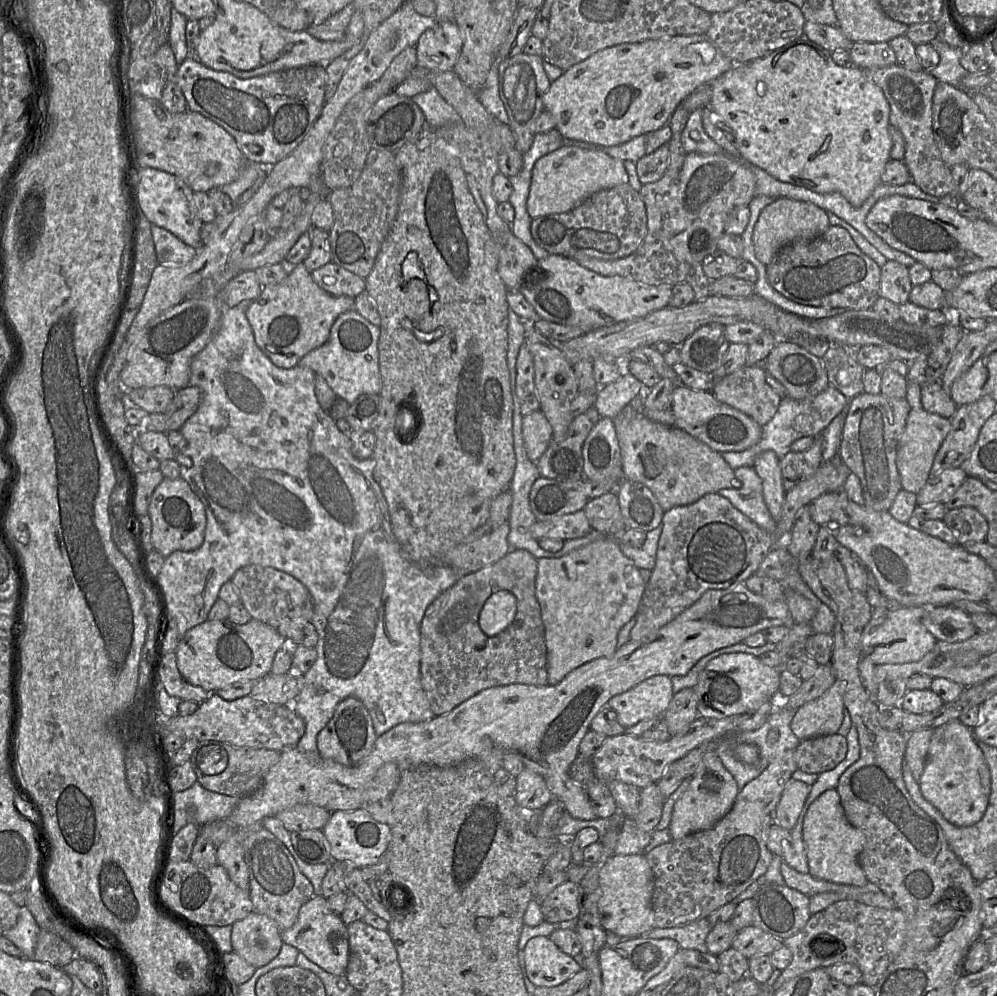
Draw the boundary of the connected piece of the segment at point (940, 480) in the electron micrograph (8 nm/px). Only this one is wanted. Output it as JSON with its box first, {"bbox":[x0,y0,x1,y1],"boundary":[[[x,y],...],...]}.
{"bbox":[917,467,967,507],"boundary":[[[961,467],[945,469],[935,476],[930,476],[917,494],[917,505],[928,507],[937,503],[945,504],[967,476]]]}

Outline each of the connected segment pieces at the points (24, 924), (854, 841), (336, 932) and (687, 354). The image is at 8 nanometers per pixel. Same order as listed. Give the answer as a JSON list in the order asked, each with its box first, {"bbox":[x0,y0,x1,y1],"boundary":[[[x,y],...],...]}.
[{"bbox":[2,905,40,959],"boundary":[[[24,905],[19,907],[19,916],[15,926],[2,936],[19,948],[23,958],[33,959],[40,927],[30,910]]]},{"bbox":[803,789,867,886],"boundary":[[[836,789],[825,791],[809,806],[804,817],[803,840],[808,873],[811,876],[837,884],[864,886],[867,883],[858,861],[858,856],[865,847],[866,837],[847,820]]]},{"bbox":[281,895,349,976],"boundary":[[[322,895],[310,898],[301,906],[293,926],[281,933],[281,938],[283,943],[295,947],[320,968],[341,976],[345,974],[349,957],[347,925],[328,909],[326,900]]]},{"bbox":[680,324,730,373],"boundary":[[[708,324],[698,328],[680,344],[680,362],[684,365],[706,373],[712,373],[721,363],[730,343],[724,336],[723,326]]]}]

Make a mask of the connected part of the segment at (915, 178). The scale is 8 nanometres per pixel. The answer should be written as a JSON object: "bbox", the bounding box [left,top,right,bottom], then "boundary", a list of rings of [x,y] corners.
{"bbox":[862,64,953,197],"boundary":[[[895,64],[884,68],[862,69],[866,75],[879,86],[890,106],[890,127],[898,130],[905,140],[905,154],[903,162],[908,167],[912,182],[922,191],[935,197],[950,195],[953,190],[953,179],[950,168],[942,160],[940,151],[936,145],[933,132],[932,103],[933,94],[938,80],[929,72],[910,71]]]}

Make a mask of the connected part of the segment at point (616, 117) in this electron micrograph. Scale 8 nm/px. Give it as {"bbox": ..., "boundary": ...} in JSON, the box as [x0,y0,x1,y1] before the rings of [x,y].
{"bbox":[543,33,735,146],"boundary":[[[706,33],[618,44],[599,50],[563,71],[543,95],[544,111],[552,115],[555,129],[565,138],[598,146],[618,145],[666,125],[684,99],[703,85],[709,85],[735,65]]]}

